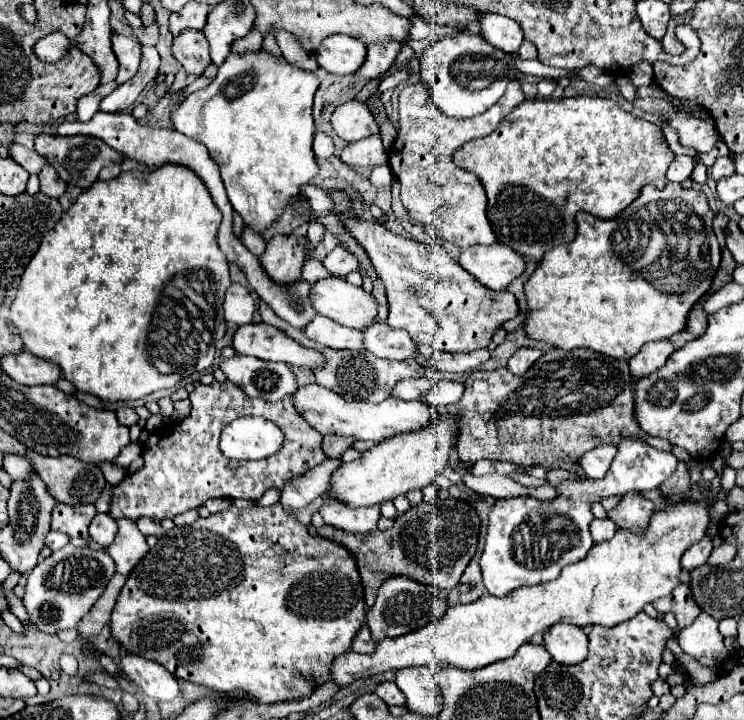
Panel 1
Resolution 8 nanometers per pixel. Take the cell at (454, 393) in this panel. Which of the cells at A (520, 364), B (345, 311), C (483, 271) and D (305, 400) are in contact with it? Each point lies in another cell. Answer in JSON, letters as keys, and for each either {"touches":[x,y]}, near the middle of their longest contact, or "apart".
{"A":"apart","B":"apart","C":"apart","D":{"touches":[430,404]}}

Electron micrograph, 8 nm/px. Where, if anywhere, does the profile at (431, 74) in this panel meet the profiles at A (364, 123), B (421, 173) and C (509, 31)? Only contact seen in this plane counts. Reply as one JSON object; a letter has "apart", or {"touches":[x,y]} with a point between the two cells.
{"A":"apart","B":{"touches":[463,117]},"C":{"touches":[494,45]}}

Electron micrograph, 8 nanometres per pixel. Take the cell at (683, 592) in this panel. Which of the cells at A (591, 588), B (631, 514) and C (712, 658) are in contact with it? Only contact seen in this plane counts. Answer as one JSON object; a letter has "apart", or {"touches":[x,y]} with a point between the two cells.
{"A":{"touches":[669,593]},"B":"apart","C":{"touches":[693,621]}}

